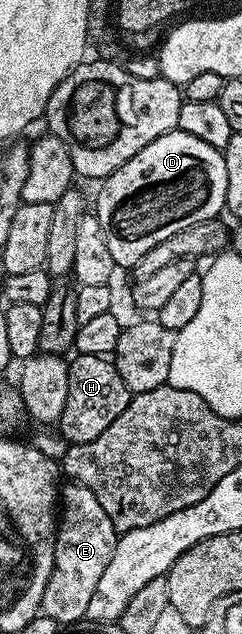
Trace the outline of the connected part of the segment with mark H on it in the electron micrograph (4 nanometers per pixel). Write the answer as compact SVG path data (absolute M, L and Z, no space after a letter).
M75 354L68 363L68 402L64 405L64 413L58 419L57 430L62 430L62 435L66 438L67 444L91 443L124 413L124 409L130 404L132 392L124 385L120 373L115 369L113 362L105 355L79 355Z

